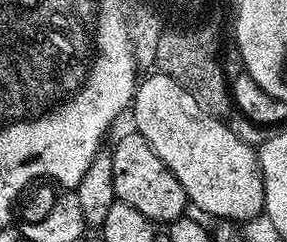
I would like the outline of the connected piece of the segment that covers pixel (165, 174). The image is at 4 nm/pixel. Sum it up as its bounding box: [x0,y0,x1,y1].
[110,131,190,223]

